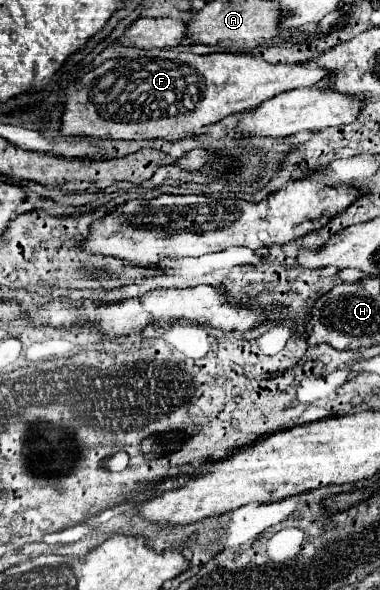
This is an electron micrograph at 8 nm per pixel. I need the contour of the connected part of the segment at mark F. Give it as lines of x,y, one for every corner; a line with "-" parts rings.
137,50
131,56
105,60
95,70
83,74
65,90
61,116
63,136
91,136
107,140
153,140
175,136
197,136
201,126
215,124
231,114
257,108
263,100
295,88
311,88
323,80
325,70
305,64
269,64
253,54
191,54
171,50

